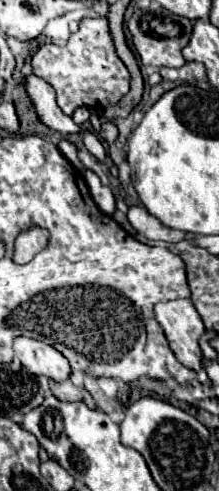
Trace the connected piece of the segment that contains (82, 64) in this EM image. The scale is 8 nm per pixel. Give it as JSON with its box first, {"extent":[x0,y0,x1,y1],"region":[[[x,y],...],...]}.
{"extent":[33,17,129,117],"region":[[[105,17],[83,19],[65,47],[41,45],[33,55],[33,75],[55,87],[57,105],[69,117],[77,107],[105,109],[107,105],[115,105],[129,91],[129,71],[115,55]]]}

